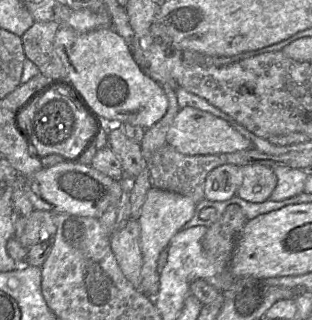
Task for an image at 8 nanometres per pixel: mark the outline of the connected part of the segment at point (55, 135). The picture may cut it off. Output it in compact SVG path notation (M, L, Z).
M52 100L36 111L33 131L39 141L53 145L71 135L74 122L74 113L65 101Z

